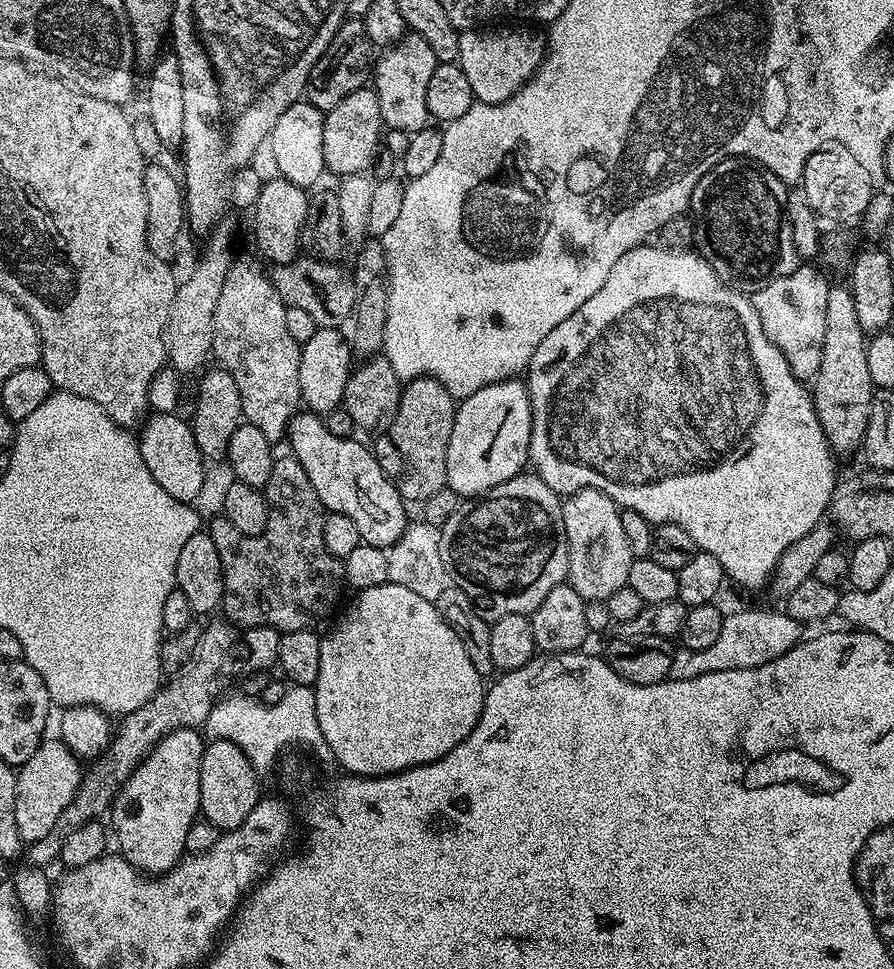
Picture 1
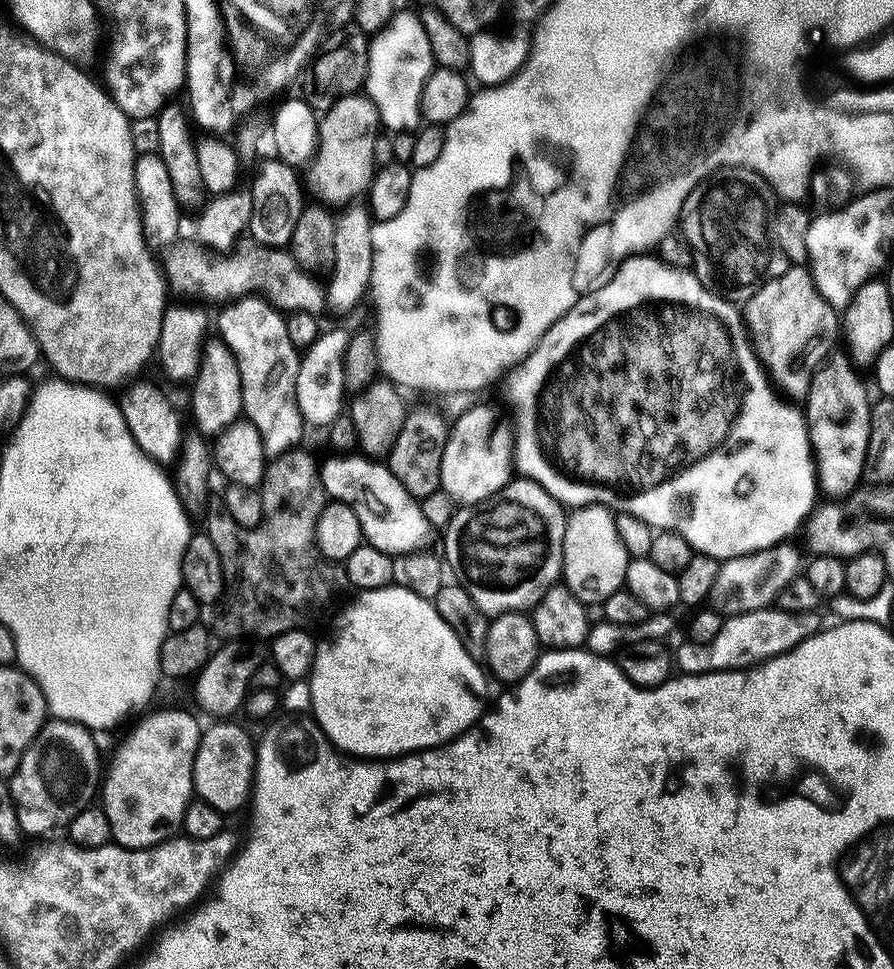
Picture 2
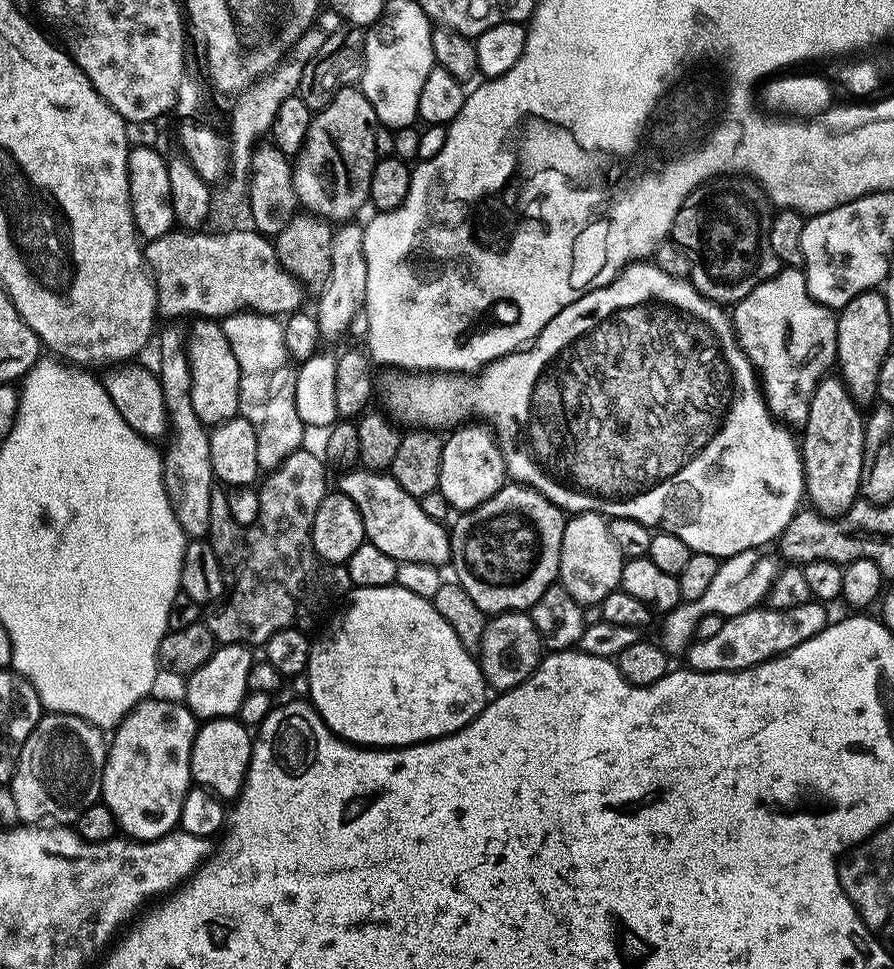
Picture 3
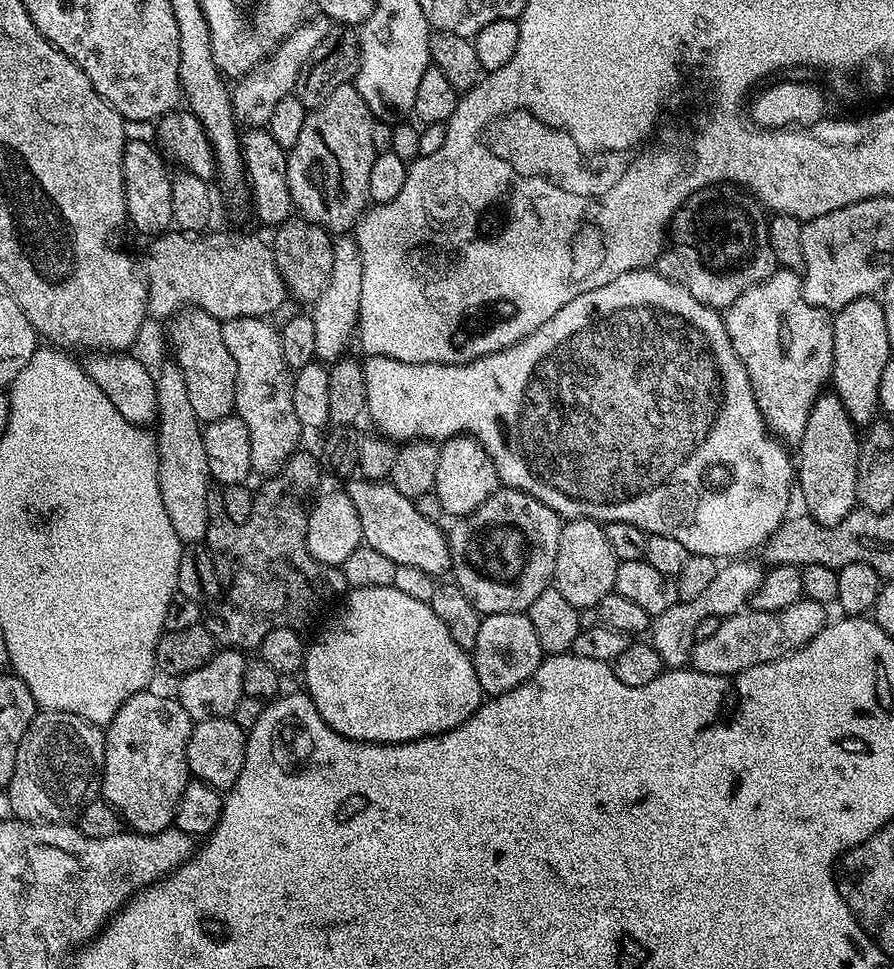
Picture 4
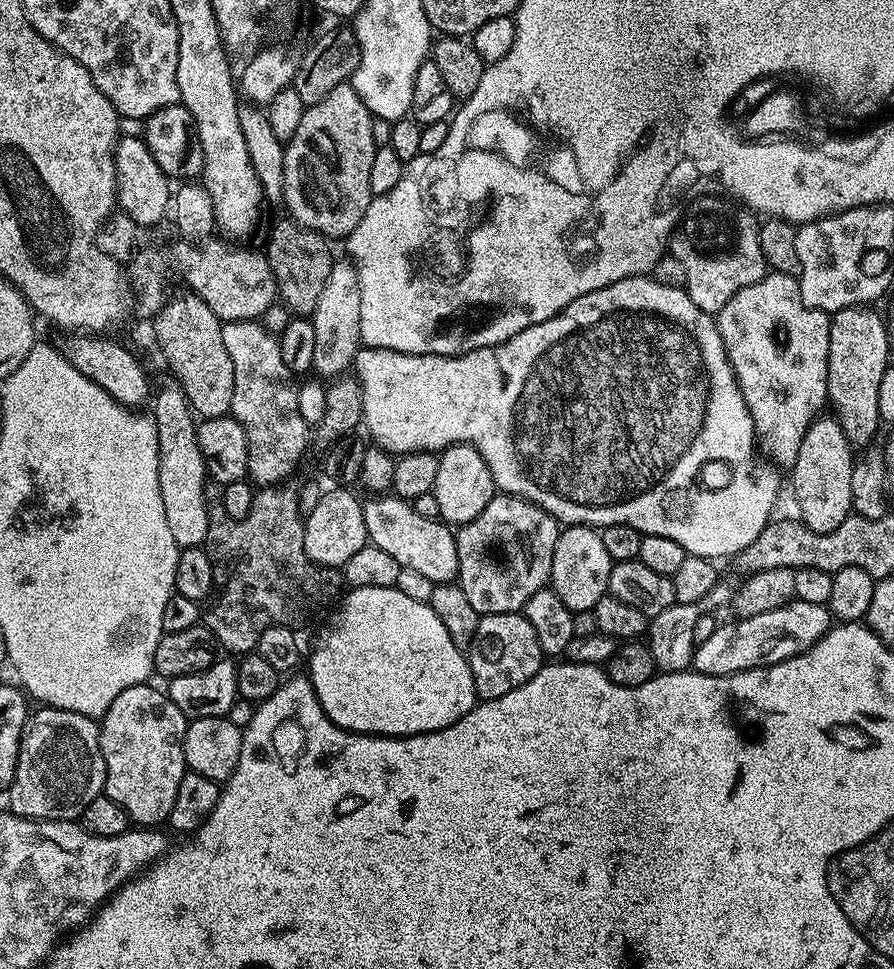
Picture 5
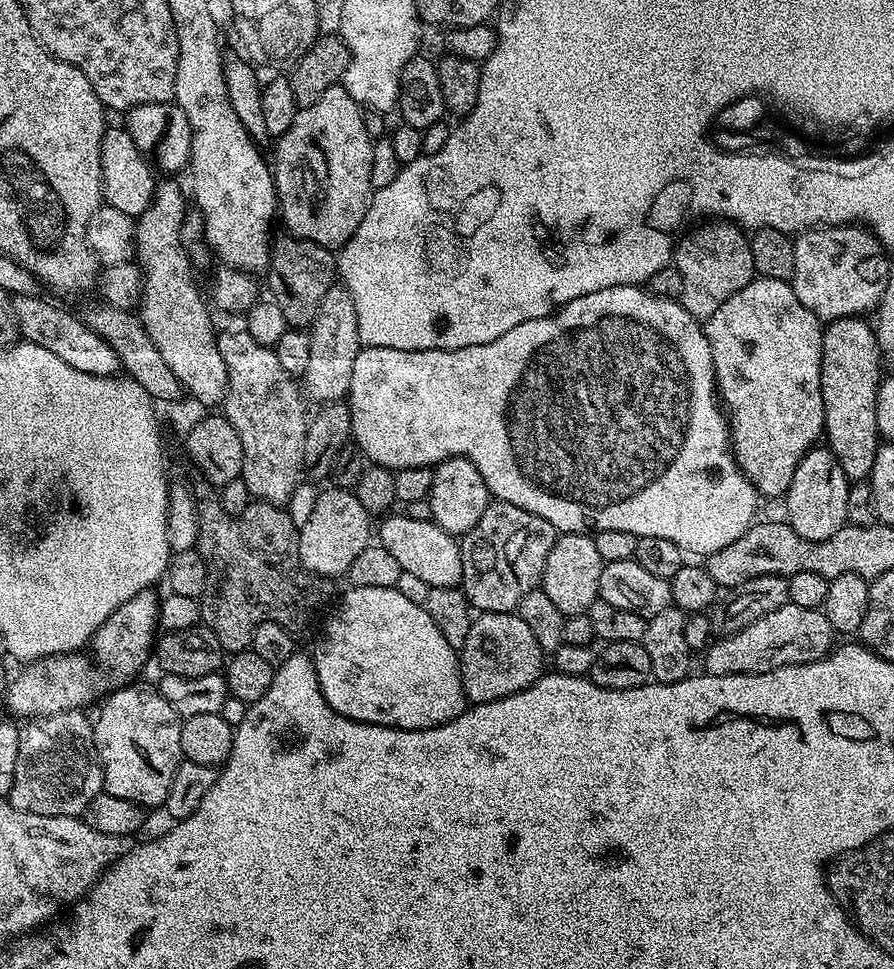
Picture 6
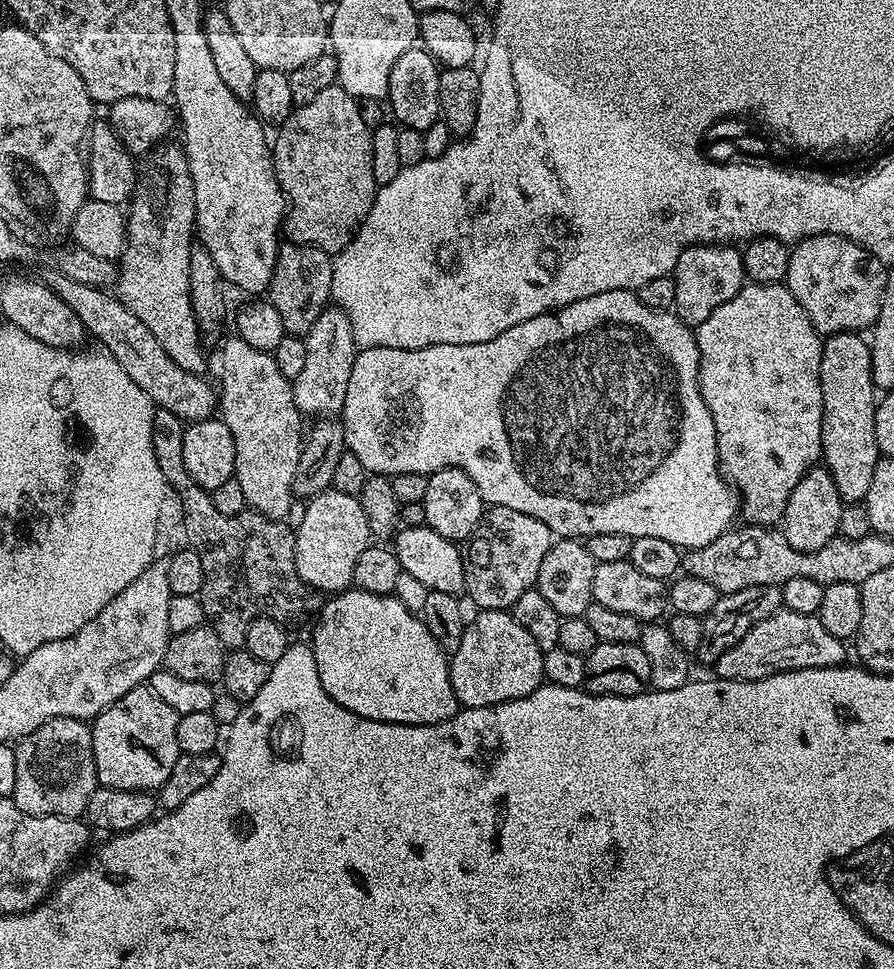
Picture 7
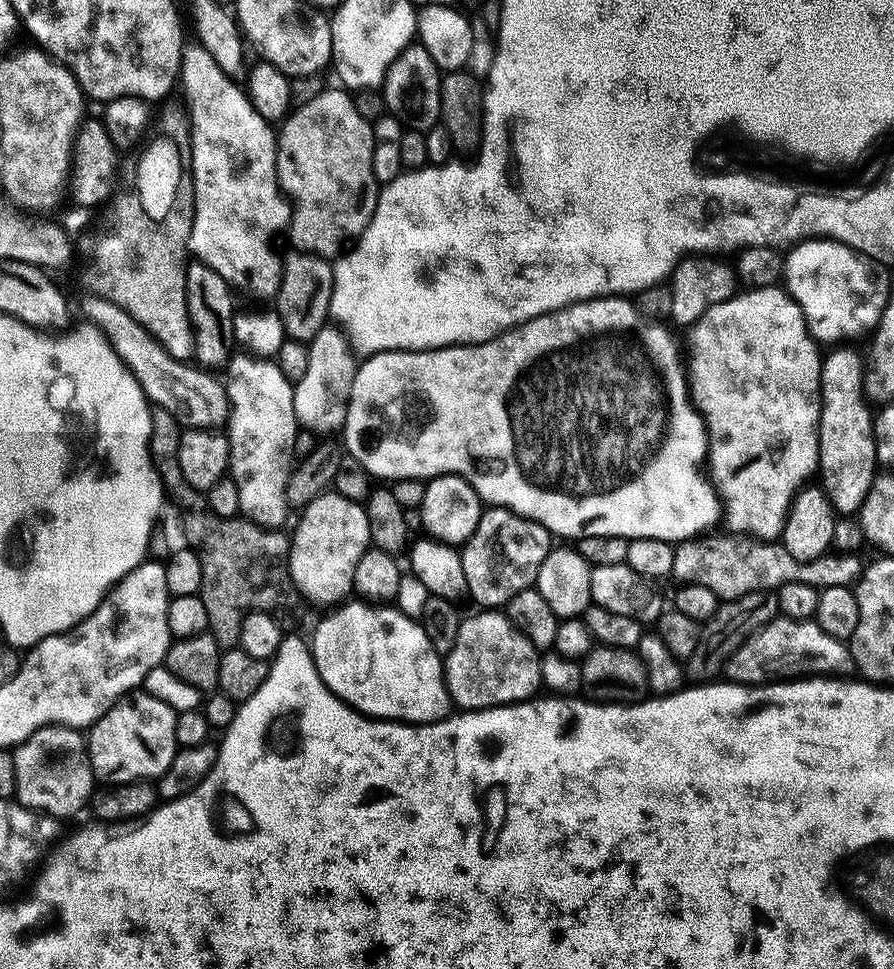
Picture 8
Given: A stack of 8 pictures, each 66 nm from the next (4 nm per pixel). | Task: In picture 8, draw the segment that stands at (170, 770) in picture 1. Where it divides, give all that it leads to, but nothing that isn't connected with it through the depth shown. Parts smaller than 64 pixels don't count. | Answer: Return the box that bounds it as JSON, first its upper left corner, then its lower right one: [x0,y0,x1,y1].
[86,690,178,785]

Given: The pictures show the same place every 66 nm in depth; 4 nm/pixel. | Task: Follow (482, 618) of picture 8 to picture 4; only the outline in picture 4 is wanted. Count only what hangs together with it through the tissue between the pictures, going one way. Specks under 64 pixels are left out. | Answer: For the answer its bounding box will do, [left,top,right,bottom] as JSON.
[470,612,546,697]

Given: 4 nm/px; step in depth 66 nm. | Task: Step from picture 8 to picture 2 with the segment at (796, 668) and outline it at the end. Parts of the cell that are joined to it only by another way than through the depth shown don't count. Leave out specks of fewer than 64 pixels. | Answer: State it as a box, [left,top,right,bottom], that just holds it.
[674,606,821,673]

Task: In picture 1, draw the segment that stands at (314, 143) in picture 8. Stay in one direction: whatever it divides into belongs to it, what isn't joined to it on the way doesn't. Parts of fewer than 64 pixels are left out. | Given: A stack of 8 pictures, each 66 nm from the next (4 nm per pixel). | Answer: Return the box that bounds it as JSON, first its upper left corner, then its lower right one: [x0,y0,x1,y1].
[322,86,382,178]

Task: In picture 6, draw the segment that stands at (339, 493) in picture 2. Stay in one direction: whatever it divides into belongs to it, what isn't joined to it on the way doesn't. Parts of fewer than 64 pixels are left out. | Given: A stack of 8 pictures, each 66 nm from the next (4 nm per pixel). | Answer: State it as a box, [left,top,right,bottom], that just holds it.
[378,514,464,588]

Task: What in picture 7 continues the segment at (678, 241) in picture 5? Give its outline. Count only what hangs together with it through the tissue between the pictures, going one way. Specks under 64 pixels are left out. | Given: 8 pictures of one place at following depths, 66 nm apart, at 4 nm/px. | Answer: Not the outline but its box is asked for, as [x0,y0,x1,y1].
[674,242,746,326]

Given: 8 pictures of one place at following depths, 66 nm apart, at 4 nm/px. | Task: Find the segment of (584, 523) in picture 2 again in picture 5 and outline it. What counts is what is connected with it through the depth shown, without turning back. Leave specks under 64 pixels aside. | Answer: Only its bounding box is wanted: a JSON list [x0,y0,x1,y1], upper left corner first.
[550,524,613,612]

